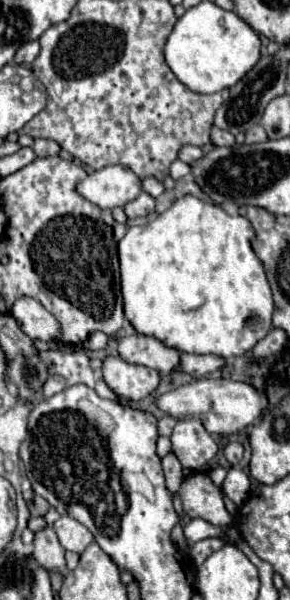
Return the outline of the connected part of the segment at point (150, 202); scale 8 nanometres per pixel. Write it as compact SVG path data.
M142 191L142 195L138 195L138 199L130 201L126 207L124 207L128 219L134 219L134 217L150 217L154 215L154 197L150 197L148 193Z

